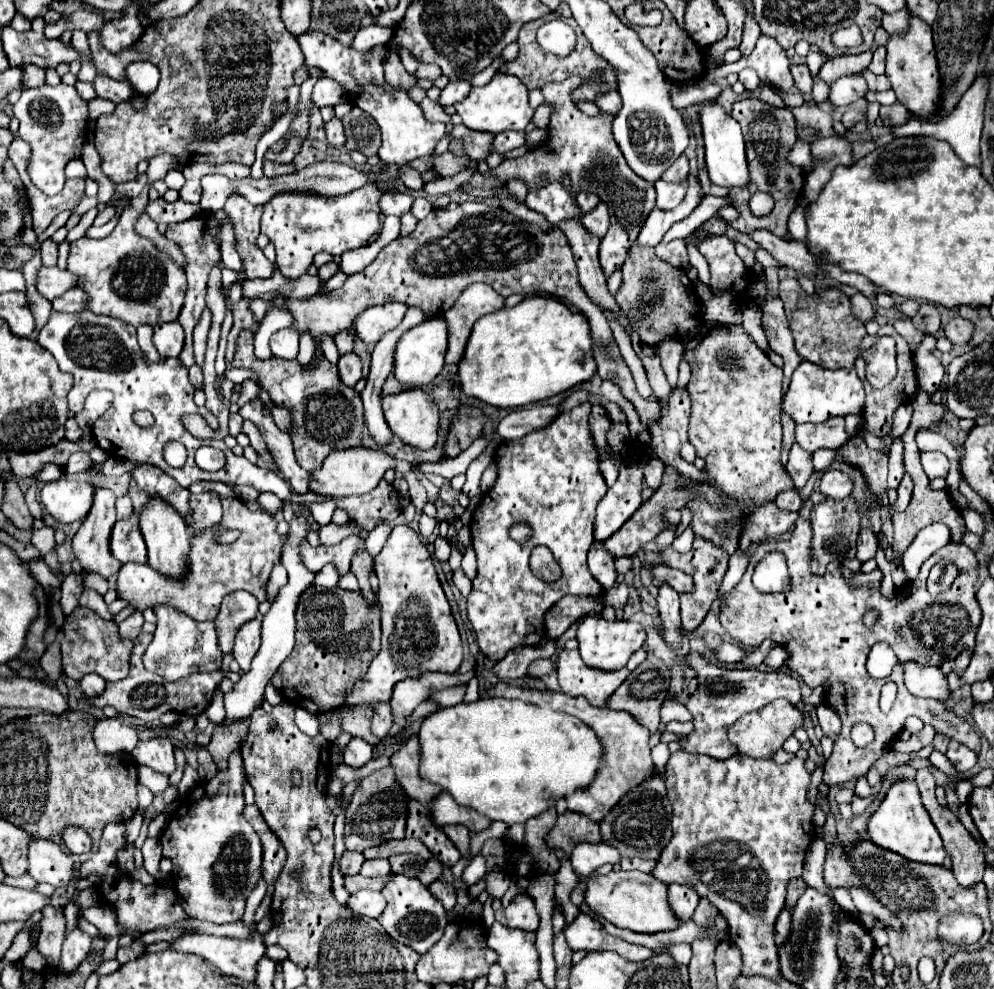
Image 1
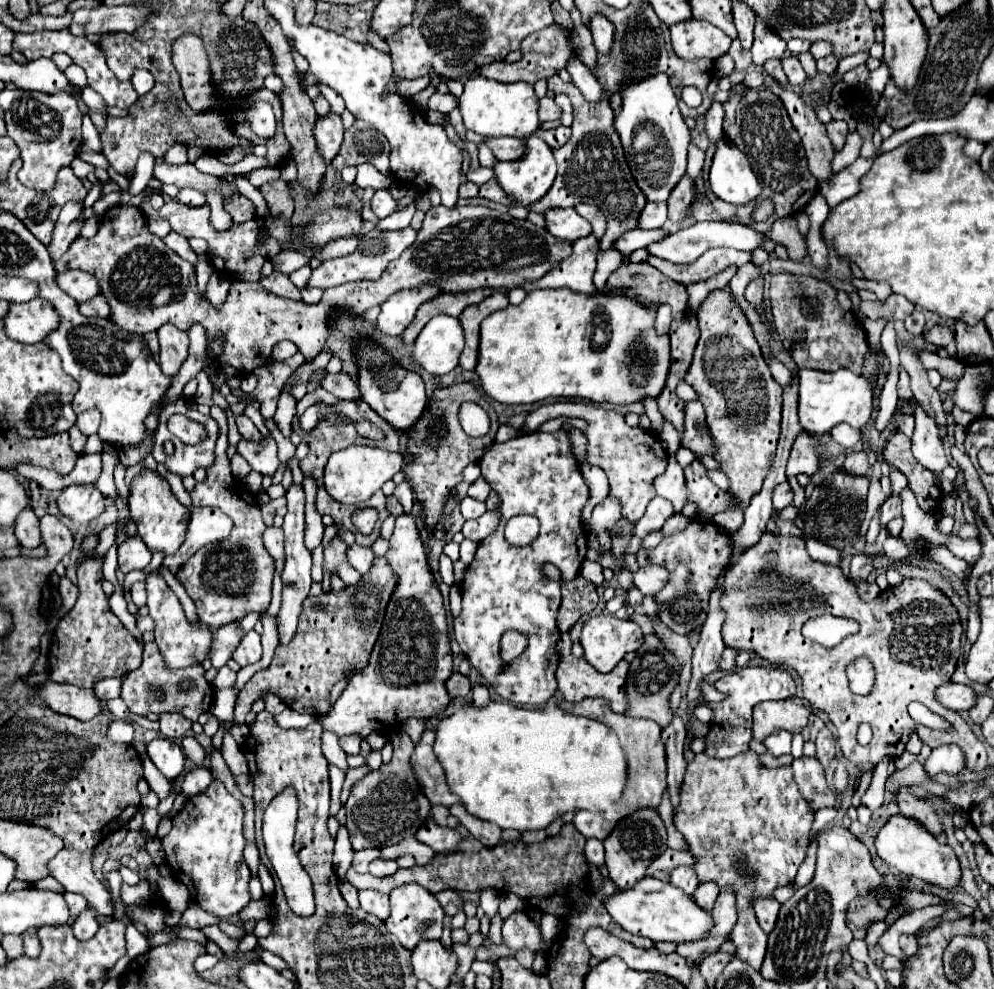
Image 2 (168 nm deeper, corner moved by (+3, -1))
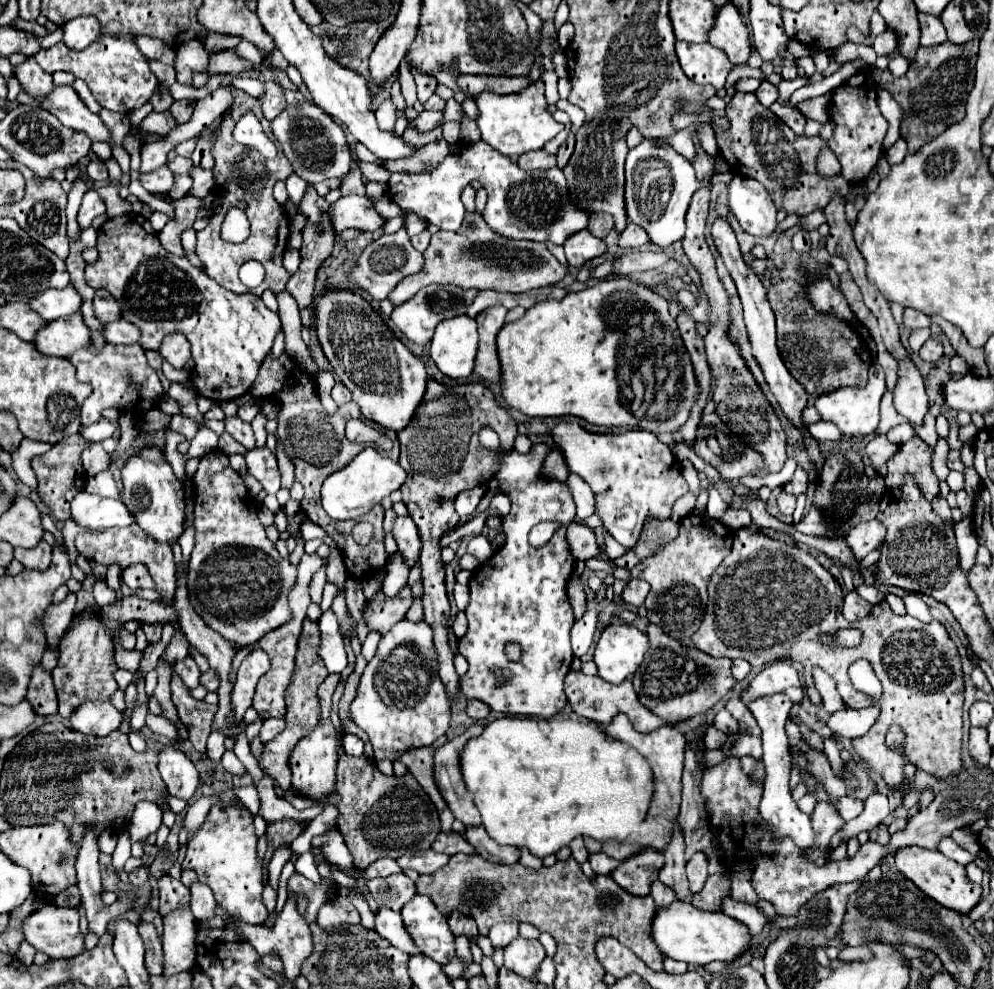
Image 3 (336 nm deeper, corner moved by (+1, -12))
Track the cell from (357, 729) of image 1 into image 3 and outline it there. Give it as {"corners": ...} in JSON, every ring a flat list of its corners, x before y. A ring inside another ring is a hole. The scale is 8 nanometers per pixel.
{"corners":[[417,748,415,752,405,752,401,760,411,768,411,774,415,776,415,780,421,784,421,788,429,794,433,804,439,808,443,832,451,832,451,824,455,818,447,808,447,802,439,794,439,788,433,780,433,754,435,754,435,748]]}

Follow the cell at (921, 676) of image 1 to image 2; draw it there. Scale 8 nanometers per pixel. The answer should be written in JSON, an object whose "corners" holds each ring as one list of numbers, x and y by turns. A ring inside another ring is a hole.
{"corners":[[945,681,943,685,939,685,935,689,935,699,951,709,951,711,963,711,963,709,969,709,975,701,975,691,967,685,959,685,959,683,953,683,953,681]]}

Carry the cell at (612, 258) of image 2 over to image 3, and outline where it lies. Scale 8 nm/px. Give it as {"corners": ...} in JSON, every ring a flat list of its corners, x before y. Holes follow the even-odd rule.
{"corners":[[595,212,595,214,591,214,591,224,589,224,587,228,589,228,589,232,591,232,593,236,605,238,607,232,613,228,613,220,611,220,611,216,607,216,605,212]]}

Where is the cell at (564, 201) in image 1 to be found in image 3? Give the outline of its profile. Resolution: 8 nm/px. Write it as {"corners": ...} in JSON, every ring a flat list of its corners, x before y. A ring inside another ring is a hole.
{"corners":[[583,230,571,236,571,240,567,240,563,248,569,264,575,268,581,268,585,262,599,258,607,252,607,244,601,238,593,236,589,230]]}

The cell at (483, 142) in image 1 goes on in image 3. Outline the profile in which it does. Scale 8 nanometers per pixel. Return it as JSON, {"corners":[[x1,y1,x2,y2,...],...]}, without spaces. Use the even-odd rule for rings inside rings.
{"corners":[[533,150,533,152,527,152,519,158,519,166,521,168,527,168,527,170,535,170,535,168,551,168,555,166,557,160,555,160,555,154,549,154,545,150]]}

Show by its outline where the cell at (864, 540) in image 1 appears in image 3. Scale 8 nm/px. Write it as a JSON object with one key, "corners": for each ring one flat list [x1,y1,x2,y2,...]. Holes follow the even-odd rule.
{"corners":[[849,592,843,600,843,618,849,622,855,622,859,618,863,618,867,612,871,612,871,604,867,600,863,600,857,592]]}

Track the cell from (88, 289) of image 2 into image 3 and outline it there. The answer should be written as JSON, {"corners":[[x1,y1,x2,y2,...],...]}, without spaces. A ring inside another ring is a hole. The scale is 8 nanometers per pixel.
{"corners":[[97,290,95,292,93,308,95,308,95,316,101,322,113,322,113,320,119,320,123,316,121,308,119,308,119,302,107,290]]}

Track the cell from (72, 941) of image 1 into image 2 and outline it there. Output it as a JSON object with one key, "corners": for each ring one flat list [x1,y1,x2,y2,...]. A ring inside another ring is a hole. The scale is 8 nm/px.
{"corners":[[85,909,77,919,75,923,71,925,73,929,73,935,79,939,79,941,85,941,85,939,91,939,95,935,95,931,99,929,99,921,95,917,95,911,93,909]]}

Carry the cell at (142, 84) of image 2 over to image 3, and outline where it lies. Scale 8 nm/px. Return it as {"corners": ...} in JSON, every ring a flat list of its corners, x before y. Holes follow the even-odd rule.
{"corners":[[159,86,159,92,155,92,155,96,151,98,151,104,153,104,153,108,157,112,165,112,165,110,171,108,173,98,171,98,171,94,169,94,169,90,165,86]]}

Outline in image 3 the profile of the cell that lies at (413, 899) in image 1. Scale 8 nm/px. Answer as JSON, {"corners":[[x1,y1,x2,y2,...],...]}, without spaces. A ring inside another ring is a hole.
{"corners":[[417,894,405,904,401,916,411,938,425,956,441,966,451,962,455,956,455,936,449,930,447,918,431,904,431,900,427,900,427,896]]}

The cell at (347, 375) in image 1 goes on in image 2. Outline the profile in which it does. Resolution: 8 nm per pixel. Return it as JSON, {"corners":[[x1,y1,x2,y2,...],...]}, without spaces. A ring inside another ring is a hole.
{"corners":[[339,371,335,375,327,375,325,381,321,381,321,387,327,389,329,393,333,393,339,399,347,399,347,401,361,399,361,393,359,393,357,383,353,381,353,377,349,377,343,371]]}

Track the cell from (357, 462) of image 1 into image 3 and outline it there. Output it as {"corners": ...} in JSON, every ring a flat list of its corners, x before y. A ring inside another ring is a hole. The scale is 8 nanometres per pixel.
{"corners":[[369,446,363,452,359,452,353,458,353,462,347,464,347,468,331,474,325,480,321,488,323,508,335,520,357,520,363,514,367,514,375,504,379,504,385,496,399,490,405,482,405,476,405,470,397,462,381,456,375,448]]}

